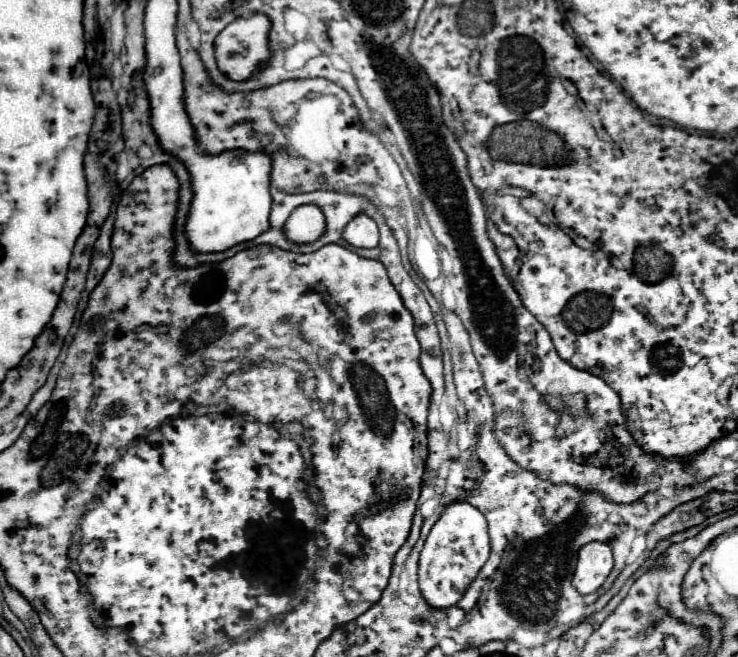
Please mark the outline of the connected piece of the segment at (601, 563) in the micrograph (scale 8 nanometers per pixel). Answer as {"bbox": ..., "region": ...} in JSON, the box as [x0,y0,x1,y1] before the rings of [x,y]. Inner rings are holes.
{"bbox":[572,542,613,594],"region":[[[588,542],[578,550],[578,562],[576,562],[572,586],[580,594],[592,594],[606,582],[613,566],[613,554],[608,544]]]}

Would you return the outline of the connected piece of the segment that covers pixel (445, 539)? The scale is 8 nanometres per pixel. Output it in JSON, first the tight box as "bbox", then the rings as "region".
{"bbox":[418,502,490,610],"region":[[[452,502],[430,530],[424,550],[420,554],[418,586],[428,606],[436,610],[456,606],[462,600],[462,594],[466,594],[466,586],[474,582],[478,570],[482,570],[482,566],[486,564],[488,556],[490,556],[490,538],[484,514],[474,506],[470,506],[468,502]]]}

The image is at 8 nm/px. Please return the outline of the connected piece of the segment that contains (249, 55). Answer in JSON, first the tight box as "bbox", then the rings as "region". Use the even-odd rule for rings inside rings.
{"bbox":[214,14,272,82],"region":[[[242,14],[242,18],[236,18],[218,34],[218,38],[214,42],[216,62],[226,78],[244,82],[266,68],[268,60],[272,58],[270,38],[268,38],[270,28],[272,28],[272,20],[266,18],[266,14]]]}

